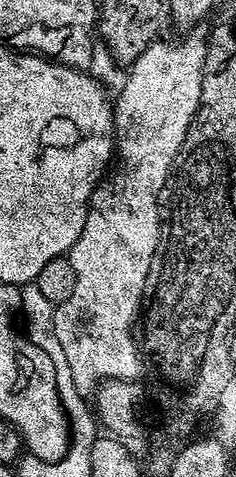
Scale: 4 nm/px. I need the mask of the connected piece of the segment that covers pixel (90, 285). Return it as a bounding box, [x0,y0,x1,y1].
[53,35,207,398]

